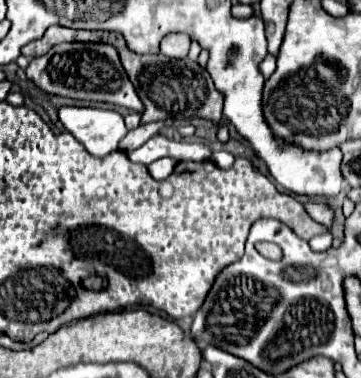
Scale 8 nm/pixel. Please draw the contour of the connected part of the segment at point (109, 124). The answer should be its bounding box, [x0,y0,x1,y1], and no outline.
[57,106,127,158]

